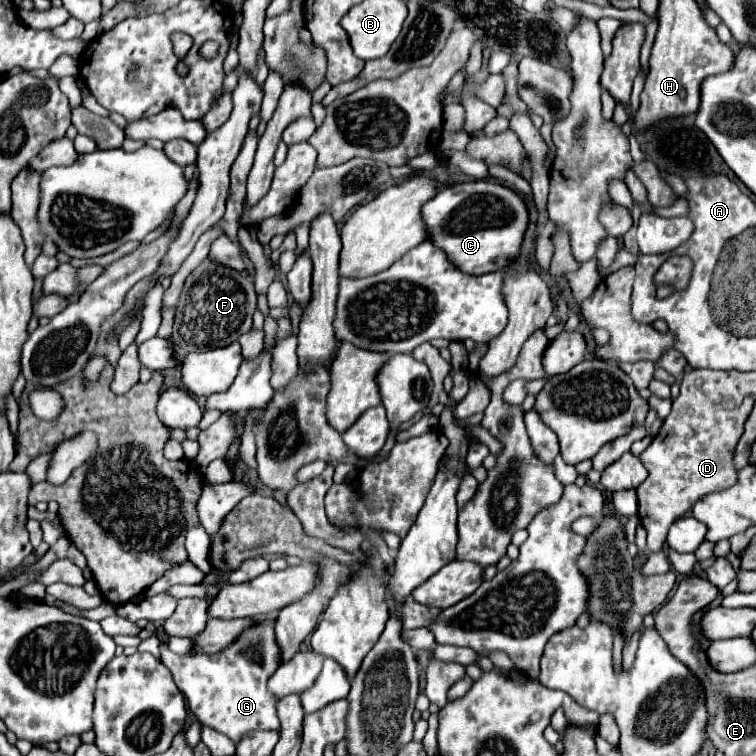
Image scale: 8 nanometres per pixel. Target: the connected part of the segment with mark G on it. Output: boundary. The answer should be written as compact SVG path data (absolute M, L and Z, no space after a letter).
M268 618L256 620L252 626L242 630L242 634L218 654L178 656L168 648L162 648L162 664L166 664L172 672L176 686L188 700L188 706L198 722L228 736L234 744L238 744L248 732L280 728L276 712L278 698L274 698L274 694L266 688L268 678L276 672L280 660L274 622Z

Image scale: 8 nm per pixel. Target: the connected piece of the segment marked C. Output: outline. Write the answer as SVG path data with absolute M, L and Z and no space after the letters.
M476 180L442 188L430 200L430 204L422 206L422 220L428 228L428 236L434 242L434 246L446 250L446 256L450 258L450 262L454 262L454 266L458 266L458 270L462 270L464 274L478 276L502 270L504 266L514 262L514 258L518 258L520 242L528 226L528 210L524 200L514 190L490 180Z

